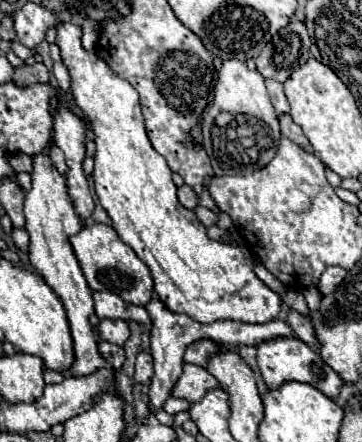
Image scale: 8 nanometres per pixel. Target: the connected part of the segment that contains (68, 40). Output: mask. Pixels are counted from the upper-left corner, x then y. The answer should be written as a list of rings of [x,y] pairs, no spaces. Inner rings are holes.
[[[75,23],[57,25],[57,45],[61,49],[63,63],[71,71],[71,93],[75,103],[81,107],[85,119],[95,133],[95,193],[99,203],[113,219],[113,229],[119,233],[121,241],[129,245],[135,255],[149,267],[155,281],[157,299],[173,313],[185,313],[199,323],[213,321],[241,321],[241,323],[269,323],[277,319],[281,311],[281,297],[271,291],[253,273],[253,255],[249,249],[239,245],[227,245],[207,237],[207,229],[195,217],[193,211],[185,209],[177,201],[177,187],[171,181],[171,169],[159,153],[155,153],[147,133],[139,107],[137,91],[121,77],[117,77],[109,65],[99,59],[93,51],[85,51],[81,45],[81,29]]]

